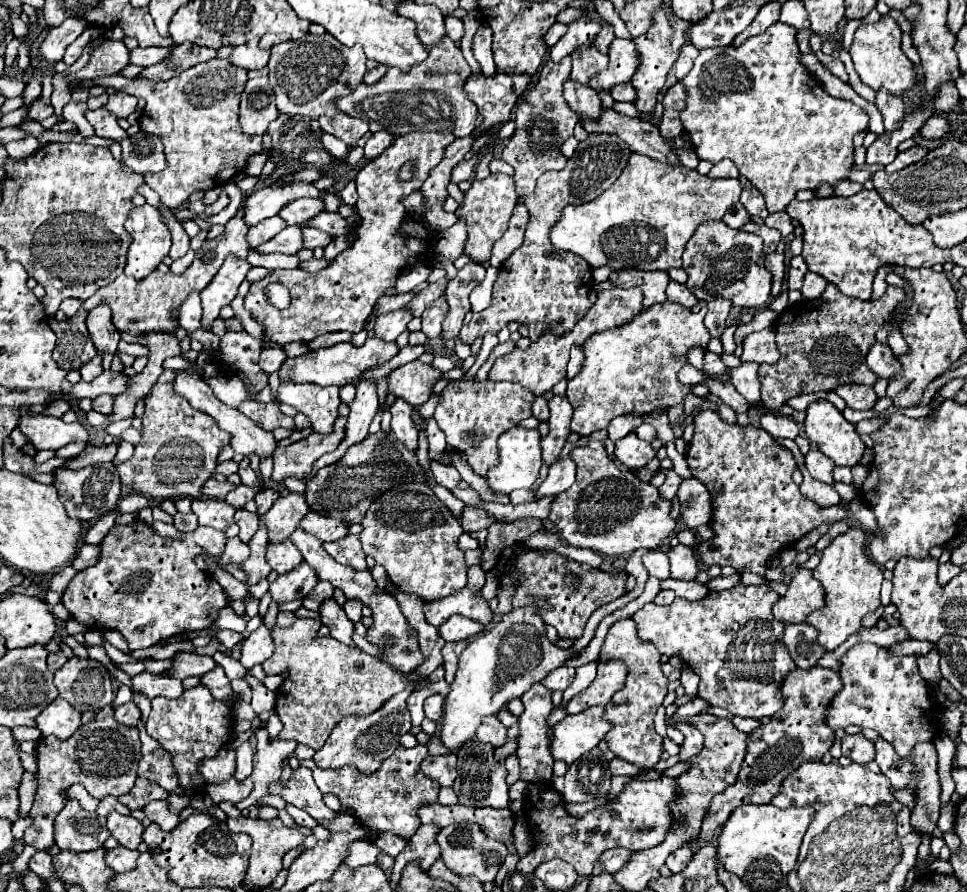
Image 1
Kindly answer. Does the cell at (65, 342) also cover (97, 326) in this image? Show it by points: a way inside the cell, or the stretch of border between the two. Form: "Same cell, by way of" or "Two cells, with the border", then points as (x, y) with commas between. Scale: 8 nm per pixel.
Two cells, with the border (88, 312), (88, 316), (86, 319), (87, 330), (90, 339), (94, 344), (94, 347), (96, 347), (97, 349), (97, 354)

